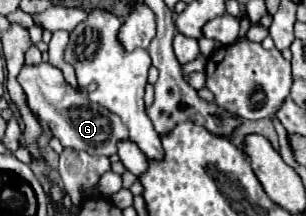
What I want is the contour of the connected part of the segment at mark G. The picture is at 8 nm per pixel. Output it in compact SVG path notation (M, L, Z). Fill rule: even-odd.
M41 62L39 66L23 66L19 84L29 98L29 106L51 126L53 136L59 138L65 148L111 156L117 152L117 144L127 140L127 128L121 118L107 108L89 102L85 90L73 90L69 84L65 84L63 74L49 62Z

